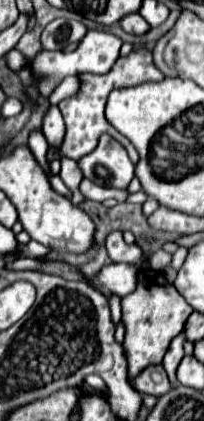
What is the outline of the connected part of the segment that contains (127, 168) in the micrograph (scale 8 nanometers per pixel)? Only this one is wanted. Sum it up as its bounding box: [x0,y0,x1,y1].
[78,135,134,189]

